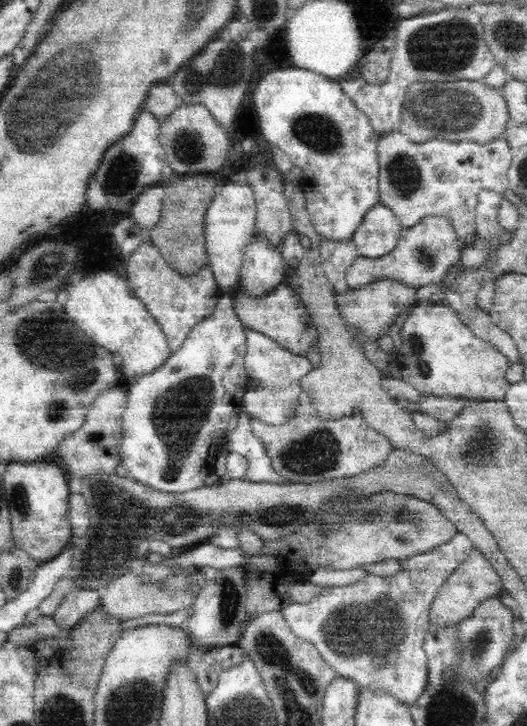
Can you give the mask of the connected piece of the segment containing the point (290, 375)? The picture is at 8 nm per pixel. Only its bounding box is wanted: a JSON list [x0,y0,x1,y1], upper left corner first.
[242,331,313,423]

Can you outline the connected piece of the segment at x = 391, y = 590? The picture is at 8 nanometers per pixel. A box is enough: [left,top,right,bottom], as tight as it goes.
[283,531,474,704]

